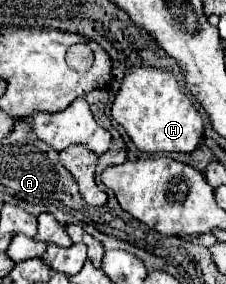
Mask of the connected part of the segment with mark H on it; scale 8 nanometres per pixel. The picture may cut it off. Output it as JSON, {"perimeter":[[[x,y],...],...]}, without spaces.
{"perimeter":[[[134,68],[128,72],[112,104],[112,118],[144,152],[194,152],[204,138],[200,110],[184,94],[170,68]]]}

